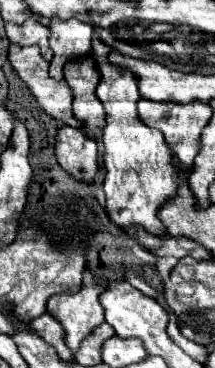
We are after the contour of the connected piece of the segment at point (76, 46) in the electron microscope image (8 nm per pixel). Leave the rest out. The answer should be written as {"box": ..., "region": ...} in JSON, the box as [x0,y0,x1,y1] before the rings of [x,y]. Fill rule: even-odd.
{"box":[50,18,94,82],"region":[[[52,18],[50,20],[50,48],[54,50],[54,58],[50,62],[50,78],[54,78],[56,82],[62,82],[62,70],[68,62],[82,58],[84,54],[90,52],[90,44],[92,44],[92,32],[94,28],[88,22],[80,22],[80,20],[58,20]]]}

